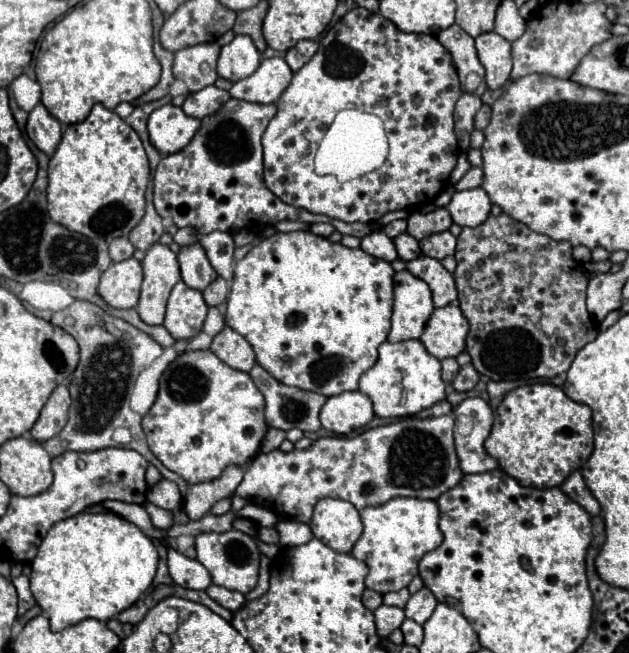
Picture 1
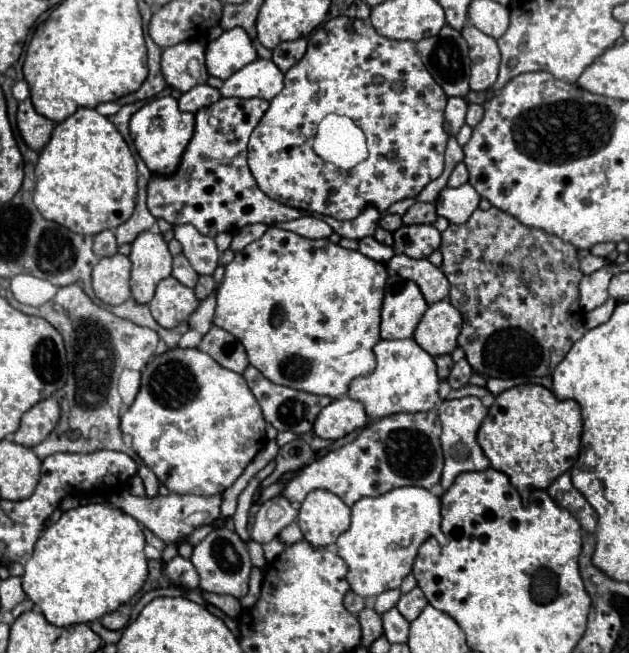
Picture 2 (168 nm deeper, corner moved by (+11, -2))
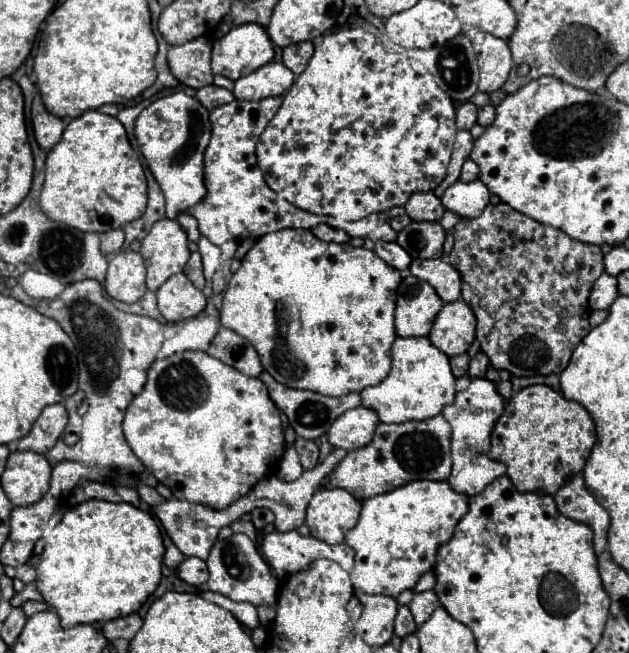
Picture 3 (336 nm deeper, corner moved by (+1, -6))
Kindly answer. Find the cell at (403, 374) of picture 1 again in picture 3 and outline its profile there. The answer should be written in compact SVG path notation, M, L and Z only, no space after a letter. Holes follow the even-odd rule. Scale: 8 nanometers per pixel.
M397 338L391 350L393 366L389 376L377 386L367 386L361 392L361 404L377 412L381 422L425 420L441 414L441 410L455 400L455 378L451 374L449 358L435 348L429 338Z

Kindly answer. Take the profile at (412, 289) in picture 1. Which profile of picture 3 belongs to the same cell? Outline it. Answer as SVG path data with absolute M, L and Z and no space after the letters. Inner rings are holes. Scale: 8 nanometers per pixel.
M415 276L403 278L397 290L397 336L427 336L441 306L443 300L429 282Z

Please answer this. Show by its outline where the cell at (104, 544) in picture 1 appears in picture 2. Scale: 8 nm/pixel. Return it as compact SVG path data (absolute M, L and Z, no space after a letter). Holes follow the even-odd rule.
M87 504L63 512L63 516L47 526L35 544L33 556L25 564L23 592L41 610L45 620L53 626L89 624L101 616L115 612L121 604L129 602L147 580L147 558L143 552L145 536L135 518L119 508L105 504Z

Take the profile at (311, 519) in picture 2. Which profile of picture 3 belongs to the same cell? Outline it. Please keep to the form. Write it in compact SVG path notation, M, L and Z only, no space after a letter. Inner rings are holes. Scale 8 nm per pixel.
M319 488L307 506L307 526L311 536L339 544L347 530L359 520L361 502L343 488Z

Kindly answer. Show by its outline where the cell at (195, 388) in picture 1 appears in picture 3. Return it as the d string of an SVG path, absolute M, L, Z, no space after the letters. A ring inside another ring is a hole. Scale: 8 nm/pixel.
M193 350L179 352L179 354L173 354L169 358L157 358L151 364L151 372L147 370L147 384L145 384L143 392L137 394L131 400L131 406L127 408L127 414L125 414L125 420L123 420L123 432L125 432L125 438L127 438L129 446L133 448L135 456L155 474L155 478L161 484L165 484L167 488L171 488L171 492L173 492L175 498L183 498L183 500L189 500L189 502L199 502L199 504L205 504L205 506L211 506L211 508L217 508L217 510L227 508L237 498L245 496L259 482L259 478L263 478L269 472L269 466L283 456L283 450L285 450L283 426L281 426L279 410L273 404L273 400L269 398L267 386L259 378L245 376L239 370L235 370L233 366L227 366L221 360L209 356L207 352L193 352Z

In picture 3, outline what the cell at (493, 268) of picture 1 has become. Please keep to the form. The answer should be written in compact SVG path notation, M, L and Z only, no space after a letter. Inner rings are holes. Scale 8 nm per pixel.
M503 202L497 206L489 204L479 218L461 218L457 222L457 226L453 228L453 236L455 236L455 248L449 254L449 262L451 262L451 266L455 266L461 272L461 278L463 278L461 298L471 306L471 310L477 316L477 340L481 344L481 350L491 360L491 366L501 368L501 370L509 370L513 376L535 376L535 374L553 374L553 372L559 374L567 366L567 362L571 360L571 352L575 350L575 346L591 330L591 326L589 326L589 292L593 288L593 282L605 272L601 248L595 244L571 240L565 232L561 232L553 226L541 224L541 222L513 210L509 204L503 204Z

